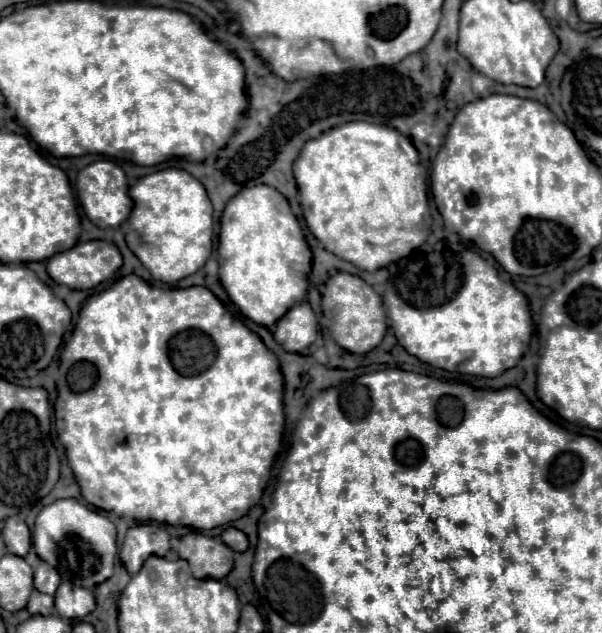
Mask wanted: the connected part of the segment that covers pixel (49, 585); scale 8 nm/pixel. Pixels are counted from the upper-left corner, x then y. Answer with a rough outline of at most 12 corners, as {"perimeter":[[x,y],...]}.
{"perimeter":[[40,562],[34,570],[34,588],[54,594],[60,574],[50,564]]}

